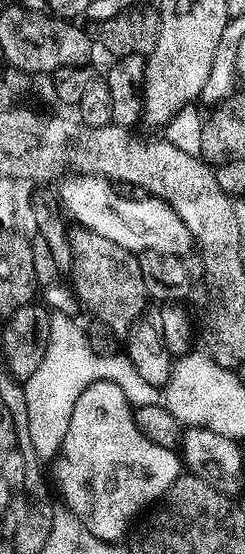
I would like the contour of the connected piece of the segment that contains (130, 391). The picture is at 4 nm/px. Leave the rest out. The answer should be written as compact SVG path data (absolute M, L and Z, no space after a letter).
M55 310L50 317L48 349L44 349L44 361L40 361L36 373L24 381L28 401L28 434L32 436L29 445L31 452L35 451L46 461L58 454L64 433L68 433L72 409L76 409L76 401L80 401L80 393L84 393L84 389L96 381L112 381L120 385L124 397L128 397L132 405L143 402L144 382L140 373L136 373L136 365L132 365L132 361L122 353L96 353L86 336L86 327L78 324L72 316Z

